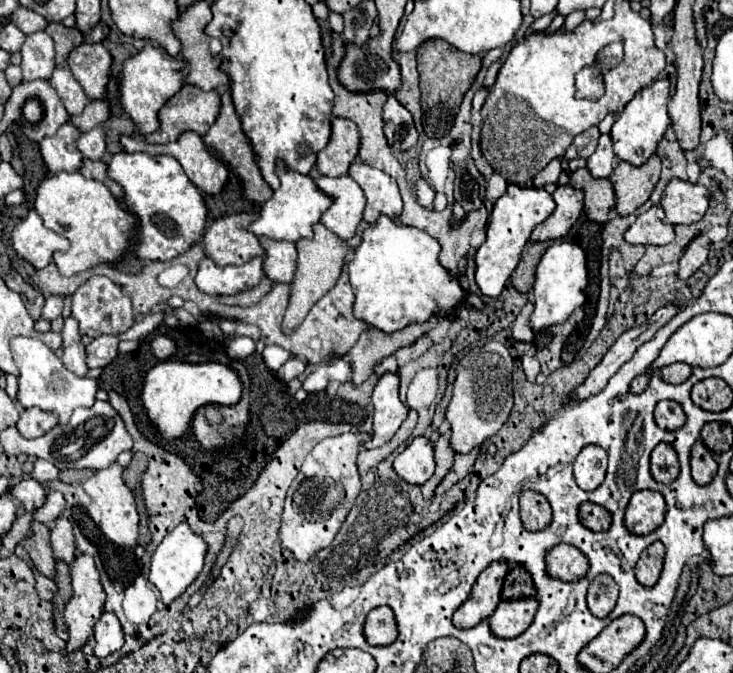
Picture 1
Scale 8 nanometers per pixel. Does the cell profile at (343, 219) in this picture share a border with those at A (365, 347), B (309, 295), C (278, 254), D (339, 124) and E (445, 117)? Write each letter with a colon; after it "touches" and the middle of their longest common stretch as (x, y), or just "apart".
A: apart
B: touches (332, 231)
C: apart
D: touches (330, 175)
E: apart

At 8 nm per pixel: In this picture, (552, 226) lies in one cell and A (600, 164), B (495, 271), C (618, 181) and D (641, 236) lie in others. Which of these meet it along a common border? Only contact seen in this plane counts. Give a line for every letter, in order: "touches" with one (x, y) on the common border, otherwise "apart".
A: apart
B: touches (545, 218)
C: apart
D: apart

